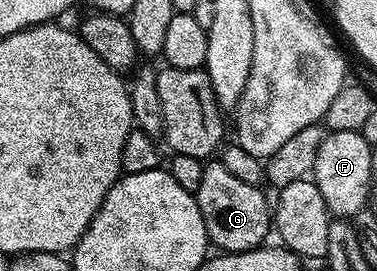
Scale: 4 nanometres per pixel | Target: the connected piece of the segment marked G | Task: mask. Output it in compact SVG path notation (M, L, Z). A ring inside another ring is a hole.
M214 159L204 164L204 179L200 179L200 187L197 191L198 206L200 215L204 215L204 227L211 246L222 253L247 253L250 249L259 248L266 236L272 233L272 205L262 194L263 190L252 183L243 183L241 179L236 179L228 167L222 165L221 160Z

